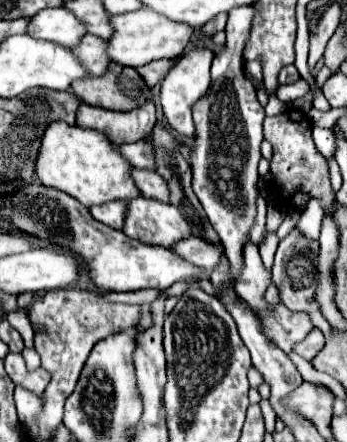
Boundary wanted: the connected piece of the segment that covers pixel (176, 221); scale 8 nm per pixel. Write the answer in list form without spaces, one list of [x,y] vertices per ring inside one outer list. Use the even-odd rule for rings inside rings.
[[[139,197],[129,201],[123,231],[141,243],[169,249],[179,243],[179,239],[191,235],[191,225],[177,207]]]

